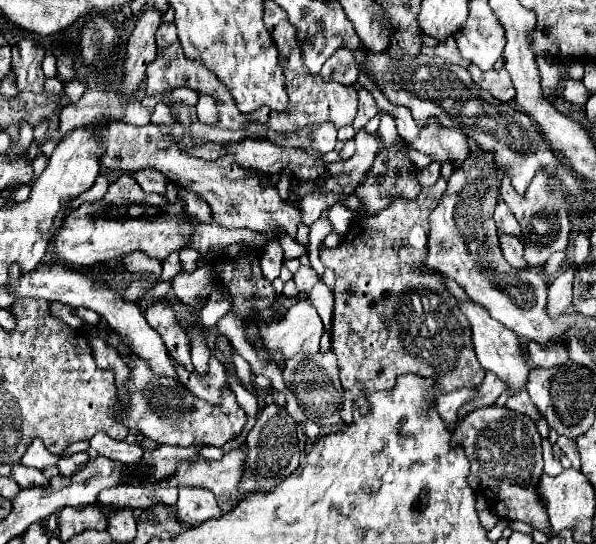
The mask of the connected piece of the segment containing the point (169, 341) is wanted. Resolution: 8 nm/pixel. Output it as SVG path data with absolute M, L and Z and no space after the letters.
M162 299L154 301L146 309L146 321L160 333L160 337L168 347L168 353L186 369L194 369L190 363L190 345L188 345L186 329L178 323L172 305Z

